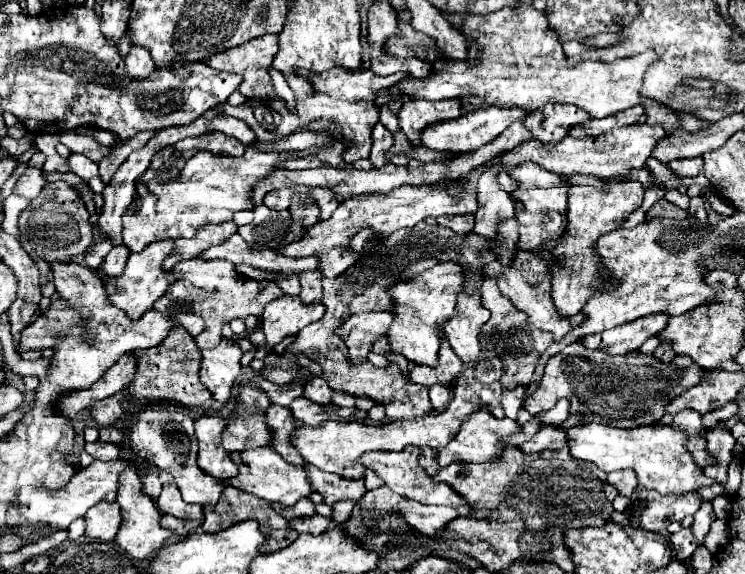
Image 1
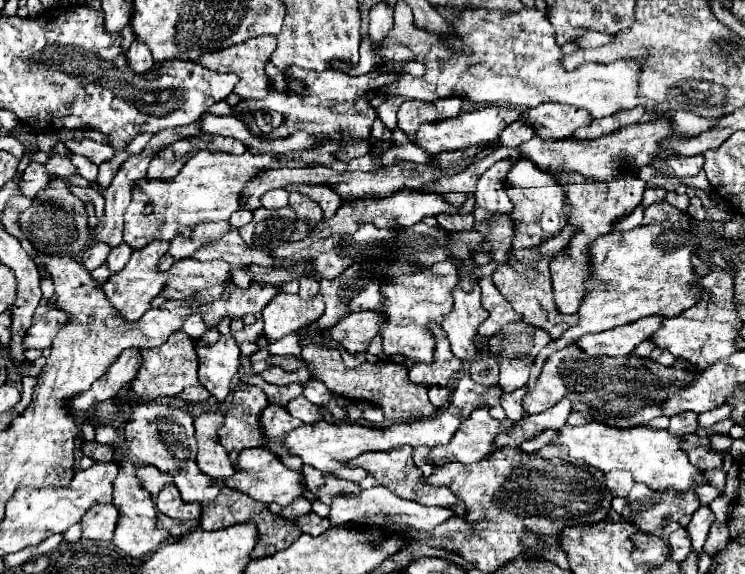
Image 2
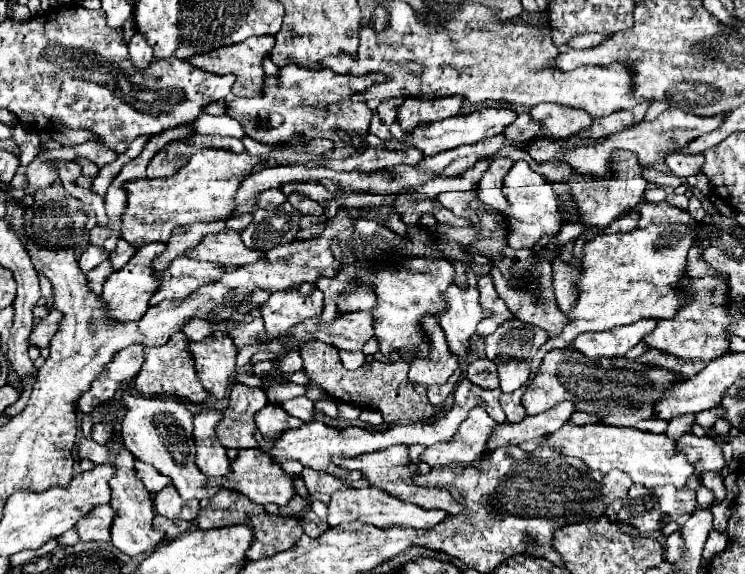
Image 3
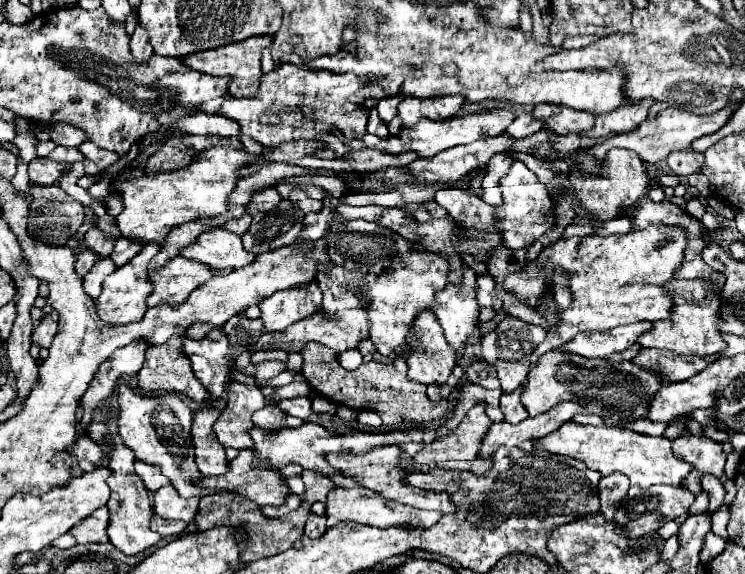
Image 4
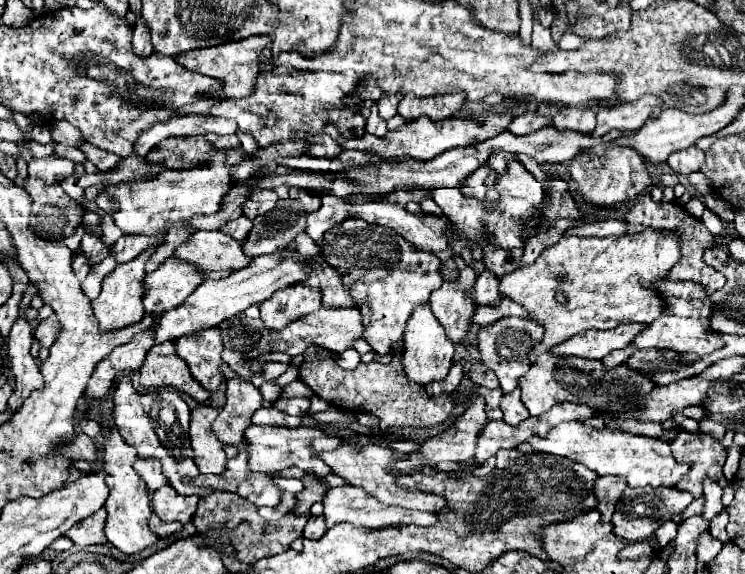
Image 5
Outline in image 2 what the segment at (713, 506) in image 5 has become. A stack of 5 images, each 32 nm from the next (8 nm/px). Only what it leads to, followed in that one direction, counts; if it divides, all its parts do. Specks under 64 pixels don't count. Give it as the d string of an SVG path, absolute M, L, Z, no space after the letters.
M720 466L720 468L710 468L710 470L704 470L704 476L706 476L706 480L708 480L708 484L710 484L710 486L720 488L720 494L724 492L726 472L724 472L724 468L722 468L722 466Z

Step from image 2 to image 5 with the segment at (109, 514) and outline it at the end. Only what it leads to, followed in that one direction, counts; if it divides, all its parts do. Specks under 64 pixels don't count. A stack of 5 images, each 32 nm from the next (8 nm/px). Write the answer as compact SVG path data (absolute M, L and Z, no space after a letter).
M100 508L92 516L80 520L76 526L72 526L66 532L66 536L72 538L72 542L78 544L78 546L106 544L108 542L108 538L104 536L104 520L106 520L106 516L108 516L108 512L104 512L104 508Z

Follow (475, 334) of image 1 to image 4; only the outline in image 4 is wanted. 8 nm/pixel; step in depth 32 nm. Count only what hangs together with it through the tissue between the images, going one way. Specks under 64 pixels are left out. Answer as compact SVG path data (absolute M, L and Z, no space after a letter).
M462 262L464 266L464 274L462 284L448 284L436 298L438 298L438 302L440 302L440 306L436 306L434 310L436 310L436 318L438 318L438 322L440 322L440 326L444 328L444 334L446 334L446 340L448 340L448 344L454 348L454 350L460 350L460 348L464 348L466 346L466 340L468 340L468 336L476 330L476 326L478 326L478 316L480 316L480 306L478 306L478 300L476 300L476 280L477 275L474 270L469 269L465 266L464 262Z

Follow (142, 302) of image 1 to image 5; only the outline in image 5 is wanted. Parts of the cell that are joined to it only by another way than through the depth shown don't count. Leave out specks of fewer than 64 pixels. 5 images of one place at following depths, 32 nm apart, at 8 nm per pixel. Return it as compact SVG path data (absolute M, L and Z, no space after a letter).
M148 248L148 252L136 256L134 260L126 262L126 264L118 264L116 270L112 274L108 274L102 282L102 292L96 300L92 300L92 308L96 318L100 320L100 330L114 330L114 328L122 328L128 324L136 324L144 318L144 306L142 306L142 298L144 298L144 276L146 276L146 262L148 256L156 252L156 248Z

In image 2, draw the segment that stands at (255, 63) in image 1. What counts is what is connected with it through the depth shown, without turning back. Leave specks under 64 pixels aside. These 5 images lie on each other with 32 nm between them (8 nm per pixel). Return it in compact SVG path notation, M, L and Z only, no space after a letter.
M258 36L258 38L252 38L252 40L246 40L244 44L238 44L238 46L232 46L232 48L224 48L220 52L210 52L210 54L204 54L200 56L196 62L206 66L206 68L212 68L216 72L234 72L240 76L240 82L236 84L234 92L242 98L264 98L268 96L268 88L270 88L270 78L266 74L266 64L270 62L270 56L272 52L276 50L276 36Z

